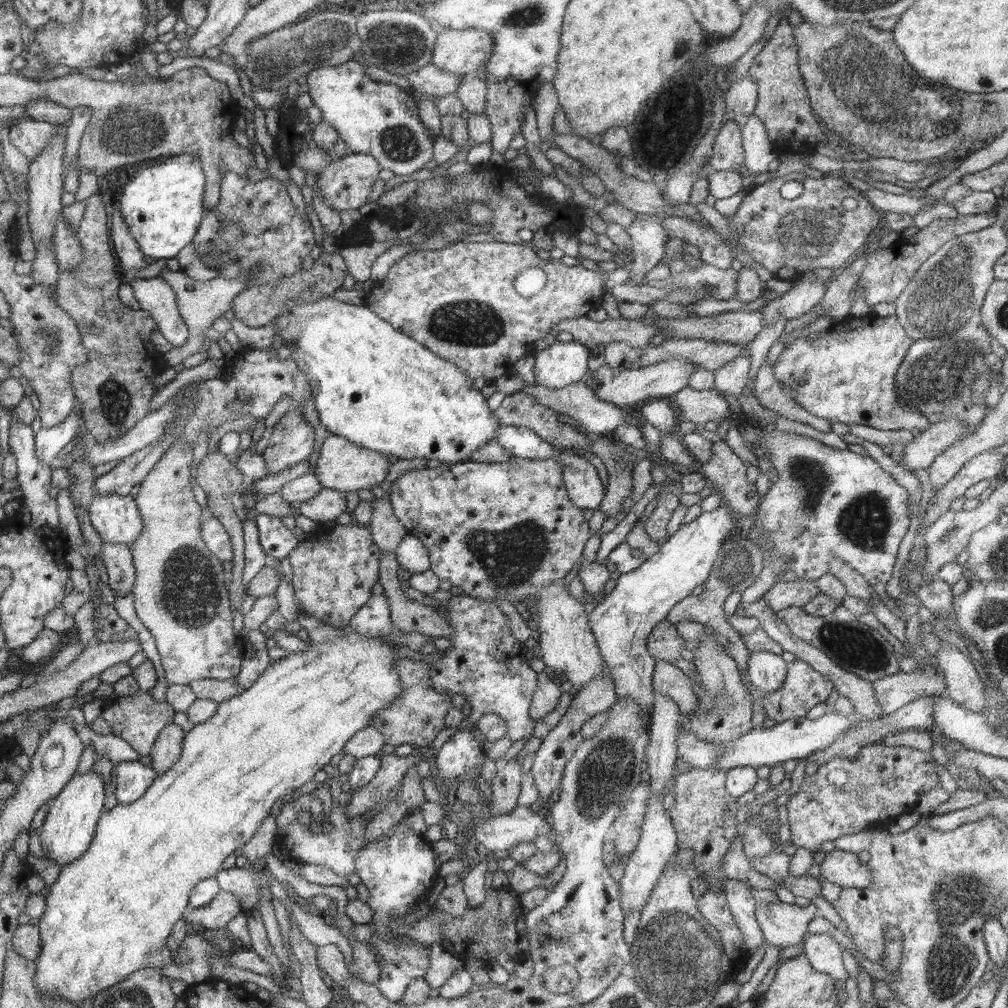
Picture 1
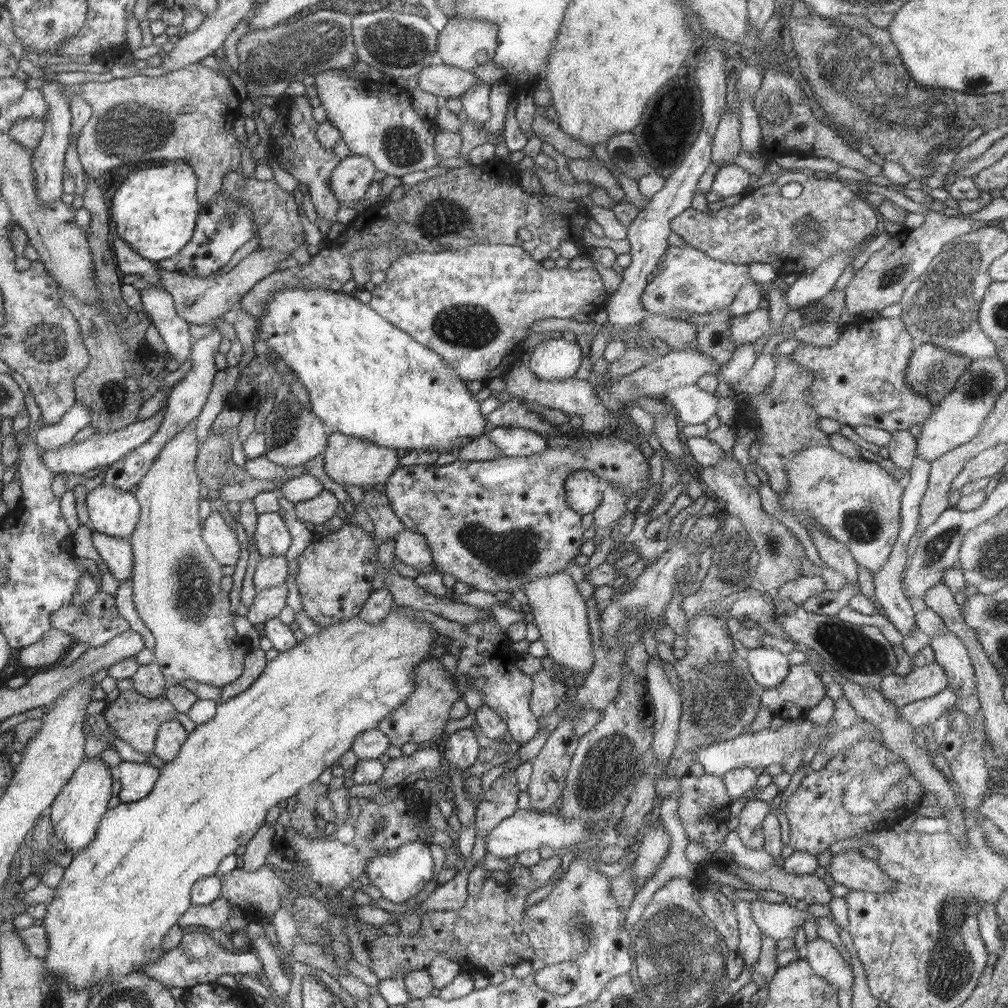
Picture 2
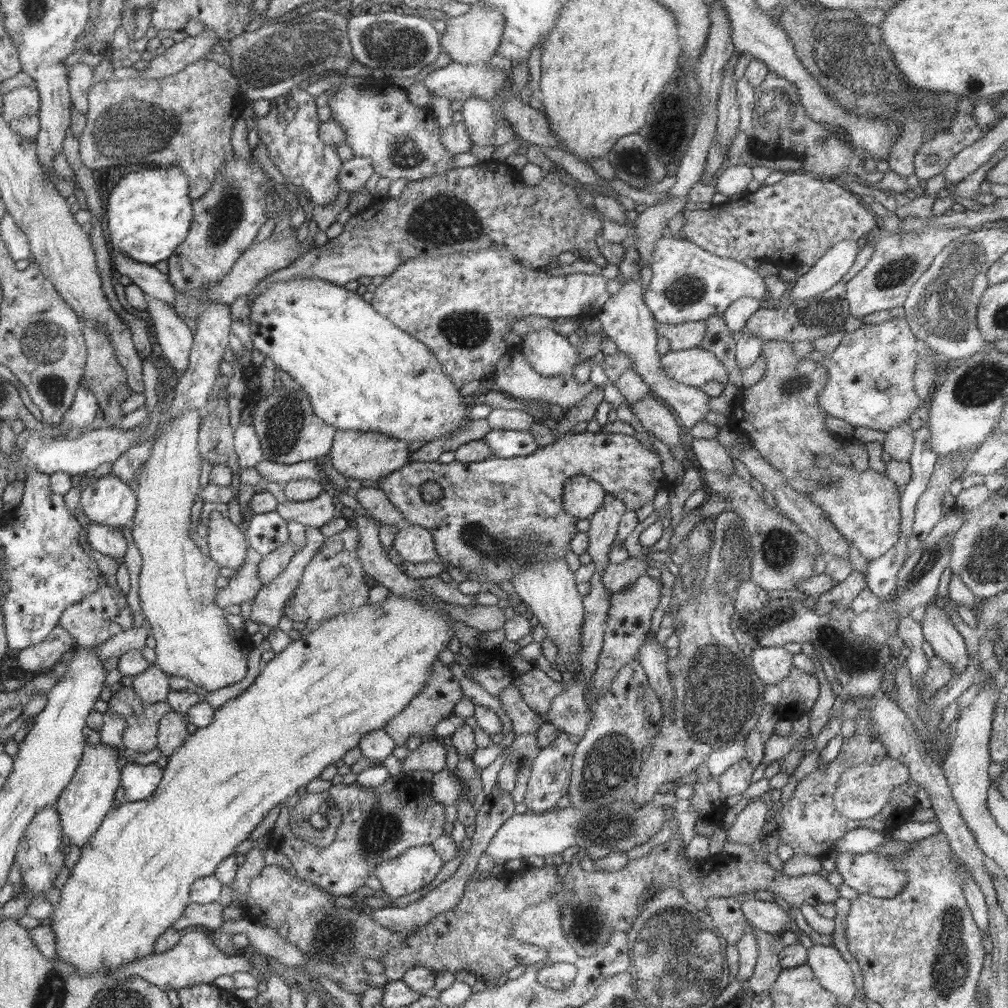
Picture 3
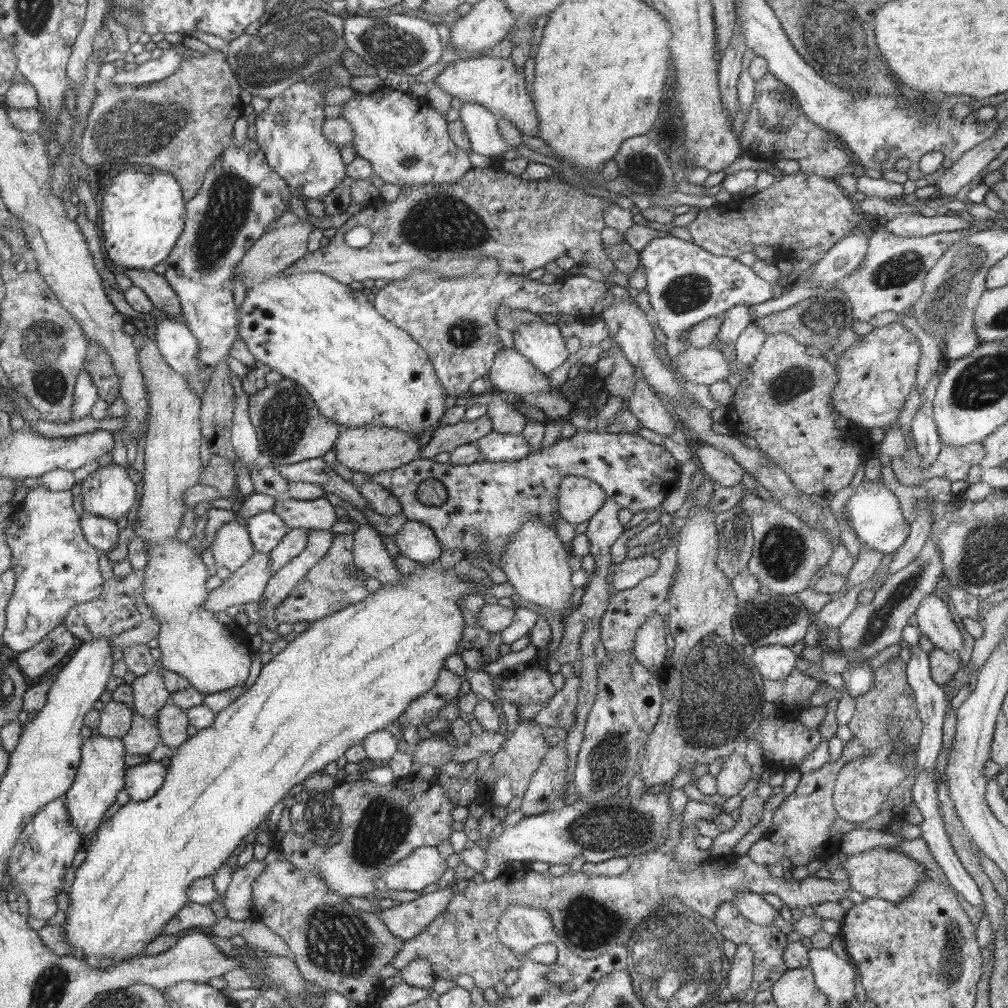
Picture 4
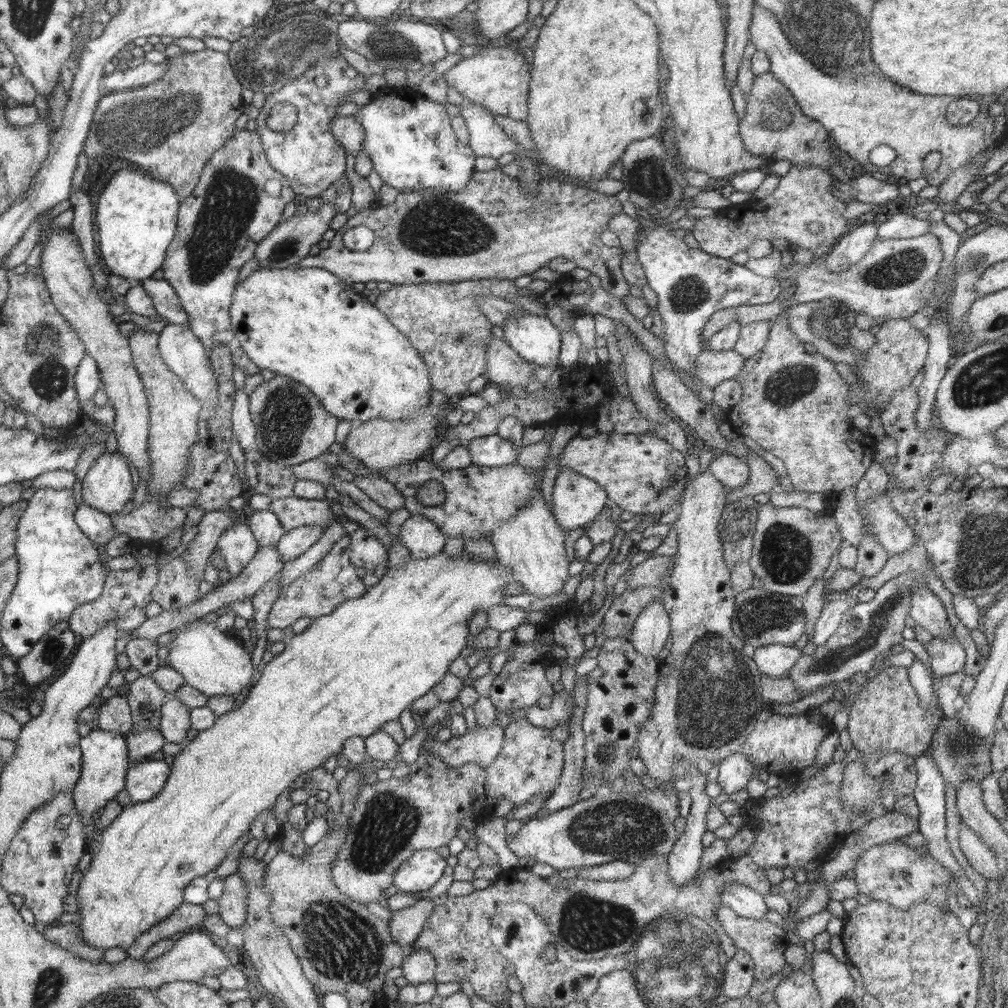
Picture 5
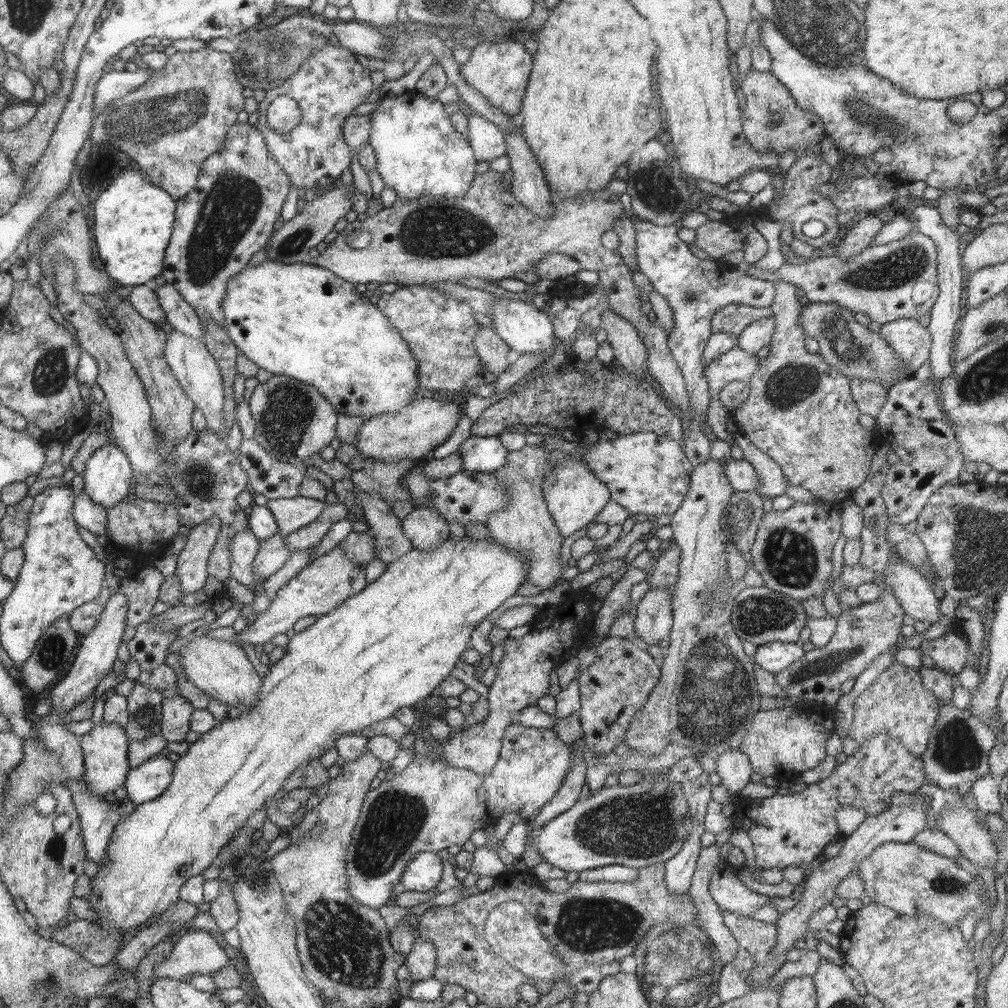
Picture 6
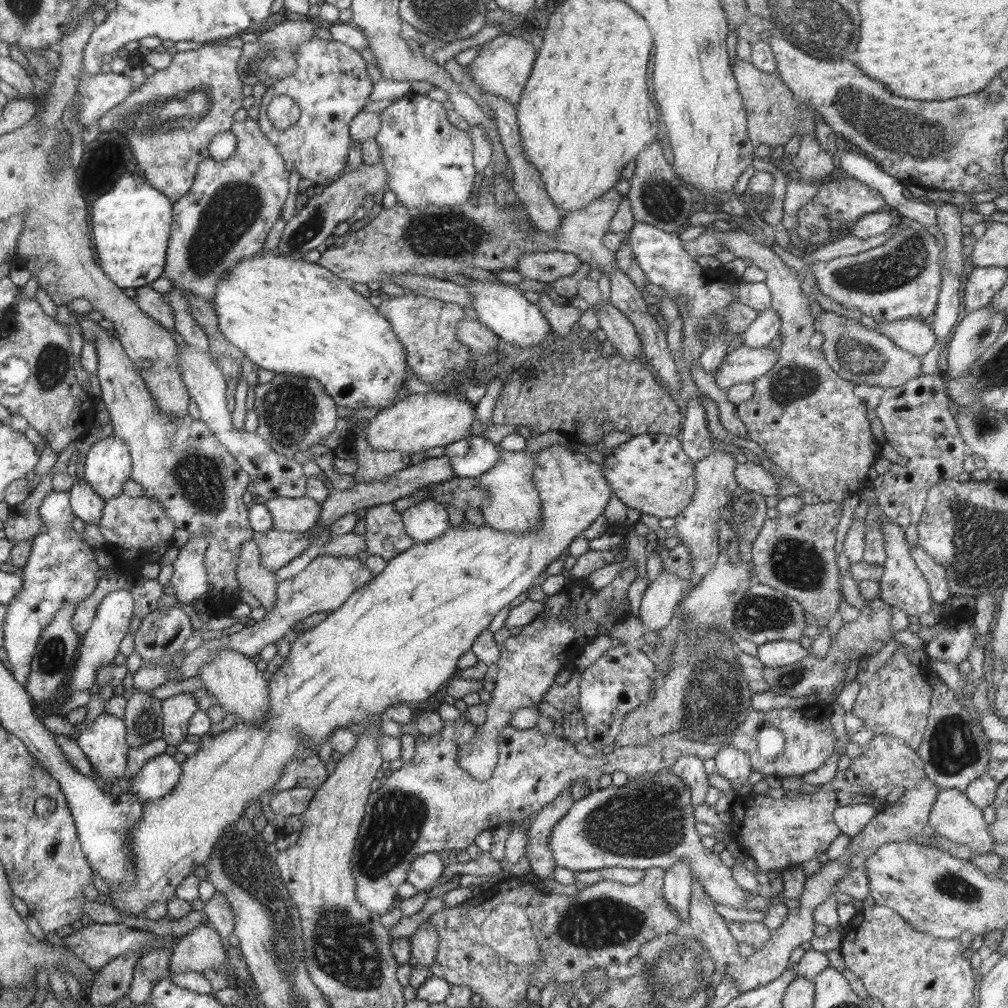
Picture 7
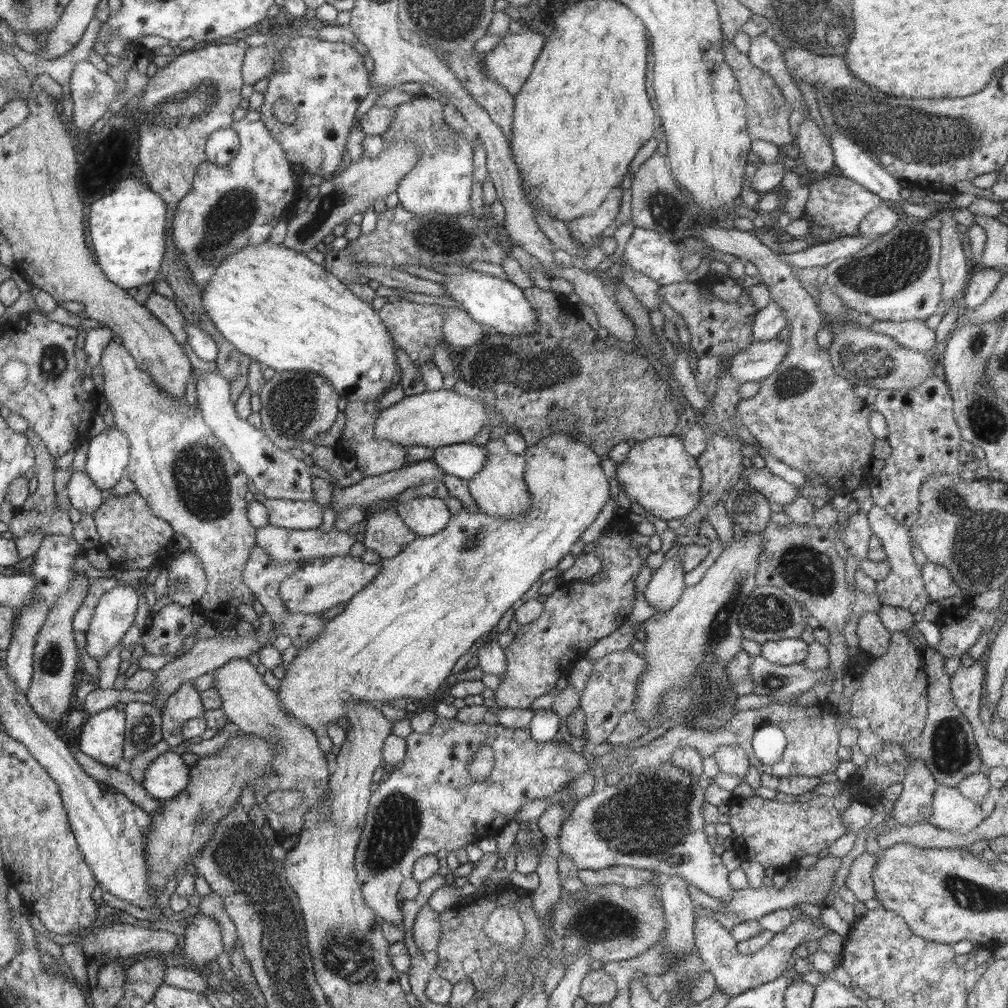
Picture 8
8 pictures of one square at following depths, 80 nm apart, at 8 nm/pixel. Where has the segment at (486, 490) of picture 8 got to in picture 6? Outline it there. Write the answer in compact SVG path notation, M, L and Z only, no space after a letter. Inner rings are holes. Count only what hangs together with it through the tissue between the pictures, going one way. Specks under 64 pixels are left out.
M524 445L517 451L509 451L506 466L494 472L497 479L507 486L511 502L499 512L491 514L485 526L490 536L497 544L505 546L511 552L519 552L527 560L527 581L538 586L542 591L562 578L564 566L560 558L562 536L554 522L553 515L544 502L545 490L542 490L542 480L548 464L546 448L538 445Z

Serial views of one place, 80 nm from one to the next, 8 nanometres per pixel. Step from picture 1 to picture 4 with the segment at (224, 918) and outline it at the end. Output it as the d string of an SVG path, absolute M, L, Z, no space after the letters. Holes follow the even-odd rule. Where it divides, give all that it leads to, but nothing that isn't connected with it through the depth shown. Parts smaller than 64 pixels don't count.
M189 901L184 909L167 923L162 933L179 934L182 930L196 928L196 926L210 927L216 924L216 916L210 905Z

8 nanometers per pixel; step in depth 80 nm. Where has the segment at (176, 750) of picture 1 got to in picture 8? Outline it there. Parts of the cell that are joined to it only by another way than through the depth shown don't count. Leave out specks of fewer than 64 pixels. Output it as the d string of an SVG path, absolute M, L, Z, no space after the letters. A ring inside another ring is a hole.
M186 681L164 703L161 710L161 728L163 740L173 749L182 745L182 728L191 718L201 717L205 712L201 693L193 686L193 681Z

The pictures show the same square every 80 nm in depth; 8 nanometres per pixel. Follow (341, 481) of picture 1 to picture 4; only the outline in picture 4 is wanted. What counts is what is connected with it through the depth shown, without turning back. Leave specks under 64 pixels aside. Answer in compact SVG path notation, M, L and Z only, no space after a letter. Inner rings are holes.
M361 426L347 428L340 432L337 440L336 458L342 466L354 472L364 472L367 475L394 470L408 464L417 458L421 452L418 442L419 432L402 432L397 428L387 426Z

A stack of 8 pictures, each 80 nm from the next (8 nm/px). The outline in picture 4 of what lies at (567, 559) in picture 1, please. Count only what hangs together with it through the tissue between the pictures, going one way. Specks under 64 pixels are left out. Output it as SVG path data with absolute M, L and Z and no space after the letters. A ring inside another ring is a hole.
M580 430L574 436L563 438L554 444L530 453L526 458L515 461L502 462L475 462L474 464L452 464L438 463L430 459L414 459L408 464L399 466L394 470L370 474L372 482L381 484L388 492L396 497L401 504L401 512L408 521L425 523L437 539L441 542L442 550L461 550L464 554L477 552L489 556L489 561L496 566L501 564L503 550L511 536L519 532L527 520L539 518L544 524L556 526L554 516L556 516L556 506L561 481L570 474L593 479L597 482L608 498L615 500L621 508L626 508L632 513L642 512L644 510L653 510L659 506L670 492L676 490L679 486L679 474L681 465L672 456L671 452L661 445L656 445L642 436L632 433L603 433L596 430ZM436 478L440 480L448 496L442 506L426 506L416 498L416 486L422 480Z

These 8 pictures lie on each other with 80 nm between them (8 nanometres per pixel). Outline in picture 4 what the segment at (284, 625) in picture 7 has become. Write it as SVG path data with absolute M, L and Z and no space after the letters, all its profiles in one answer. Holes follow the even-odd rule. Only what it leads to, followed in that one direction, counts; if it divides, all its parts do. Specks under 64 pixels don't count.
M336 534L329 551L309 570L296 589L276 607L274 618L278 624L294 624L308 621L310 624L338 613L350 605L358 605L368 598L368 590L362 580L356 578L354 560L355 534Z

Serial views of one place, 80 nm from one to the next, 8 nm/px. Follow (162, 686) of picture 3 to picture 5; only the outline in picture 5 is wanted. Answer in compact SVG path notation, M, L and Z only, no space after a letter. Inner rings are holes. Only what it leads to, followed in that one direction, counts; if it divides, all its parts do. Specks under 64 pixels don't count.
M142 675L130 683L126 698L131 708L133 729L136 732L148 728L159 730L161 708L169 697L164 689L159 688L158 682L148 675Z

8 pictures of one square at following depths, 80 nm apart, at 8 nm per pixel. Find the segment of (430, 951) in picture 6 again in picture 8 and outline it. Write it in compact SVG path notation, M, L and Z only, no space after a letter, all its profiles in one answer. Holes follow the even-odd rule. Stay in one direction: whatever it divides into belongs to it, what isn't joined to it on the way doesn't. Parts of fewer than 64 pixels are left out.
M426 903L416 915L416 920L412 926L412 934L420 952L429 957L435 954L440 936L439 912L434 912L430 905Z

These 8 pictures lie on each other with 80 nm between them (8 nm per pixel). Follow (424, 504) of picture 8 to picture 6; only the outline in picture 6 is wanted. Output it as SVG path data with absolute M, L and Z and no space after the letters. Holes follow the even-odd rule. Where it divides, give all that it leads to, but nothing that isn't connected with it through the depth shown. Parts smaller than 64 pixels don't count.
M413 508L402 520L404 534L418 550L434 550L447 538L448 523L435 508Z

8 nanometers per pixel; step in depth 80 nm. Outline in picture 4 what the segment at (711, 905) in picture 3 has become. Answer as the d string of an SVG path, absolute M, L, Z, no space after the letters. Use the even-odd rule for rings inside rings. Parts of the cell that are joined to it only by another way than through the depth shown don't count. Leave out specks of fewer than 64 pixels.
M722 902L722 904L719 904L715 910L713 921L726 940L732 940L737 945L750 945L750 948L753 950L755 969L751 988L758 993L770 990L774 982L788 969L783 959L783 952L788 944L786 941L787 934L780 931L774 924L772 926L760 926L750 922L750 920L740 914L736 905L732 902Z

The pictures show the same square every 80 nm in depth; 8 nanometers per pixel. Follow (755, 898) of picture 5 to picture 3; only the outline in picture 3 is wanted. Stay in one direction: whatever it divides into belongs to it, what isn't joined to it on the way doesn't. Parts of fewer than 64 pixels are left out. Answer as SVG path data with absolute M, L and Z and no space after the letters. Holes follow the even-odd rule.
M740 897L741 909L745 918L757 932L766 931L770 934L783 934L792 924L791 914L784 911L775 902L754 899L754 897Z

